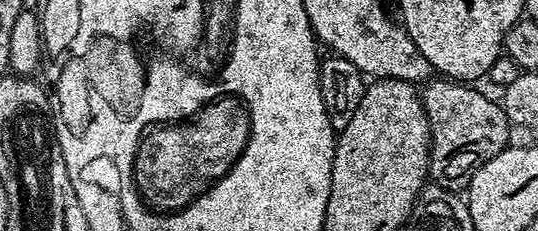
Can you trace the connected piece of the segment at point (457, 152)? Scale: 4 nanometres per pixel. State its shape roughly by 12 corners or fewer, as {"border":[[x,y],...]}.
{"border":[[433,77],[429,175],[457,193],[510,146],[504,106]]}

